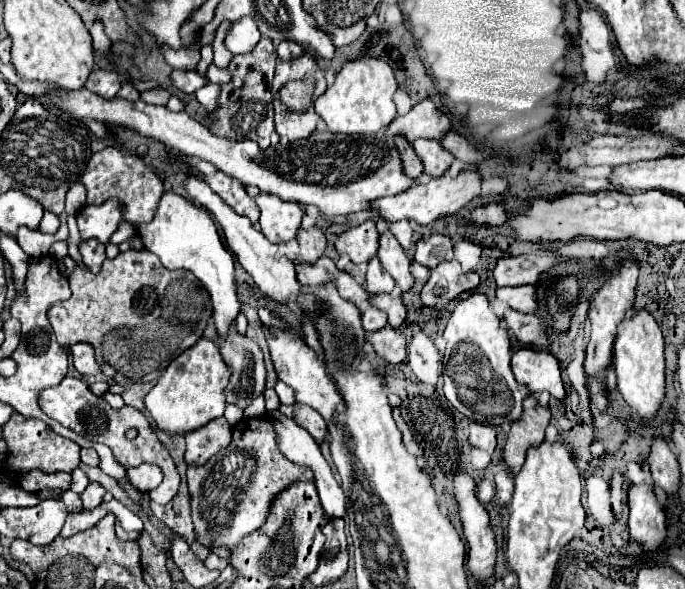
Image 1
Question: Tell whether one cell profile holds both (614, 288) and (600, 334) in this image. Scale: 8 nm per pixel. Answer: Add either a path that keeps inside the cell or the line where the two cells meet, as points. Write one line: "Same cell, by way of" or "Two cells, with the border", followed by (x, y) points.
Same cell, by way of (610, 311)

